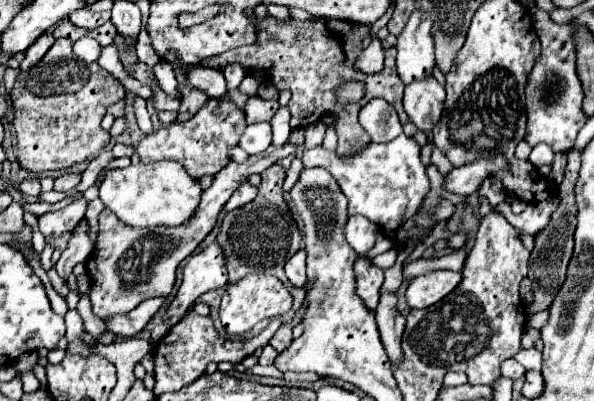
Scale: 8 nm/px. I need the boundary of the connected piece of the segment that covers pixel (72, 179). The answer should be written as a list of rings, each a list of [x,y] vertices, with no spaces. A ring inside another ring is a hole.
[[[72,172],[62,174],[60,178],[54,180],[54,190],[58,190],[58,192],[72,192],[80,184],[80,180],[82,180],[80,174],[72,174]]]

